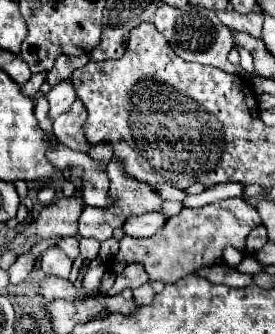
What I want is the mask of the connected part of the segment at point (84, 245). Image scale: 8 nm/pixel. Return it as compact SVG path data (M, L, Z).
M80 241L80 257L84 261L92 261L94 257L98 257L98 241Z

